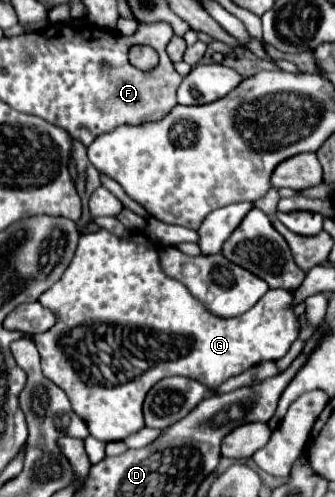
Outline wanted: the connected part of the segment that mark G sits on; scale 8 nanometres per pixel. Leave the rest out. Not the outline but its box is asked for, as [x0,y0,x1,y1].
[33,229,301,443]

